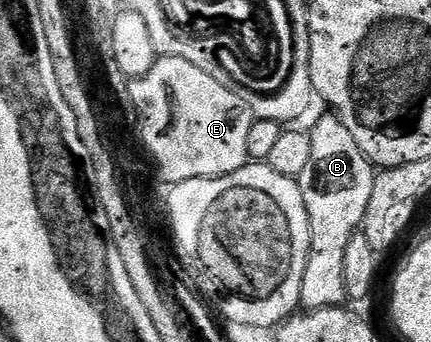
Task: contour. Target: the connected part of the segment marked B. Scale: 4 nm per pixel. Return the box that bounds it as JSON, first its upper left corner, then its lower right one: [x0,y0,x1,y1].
[297,112,377,312]

